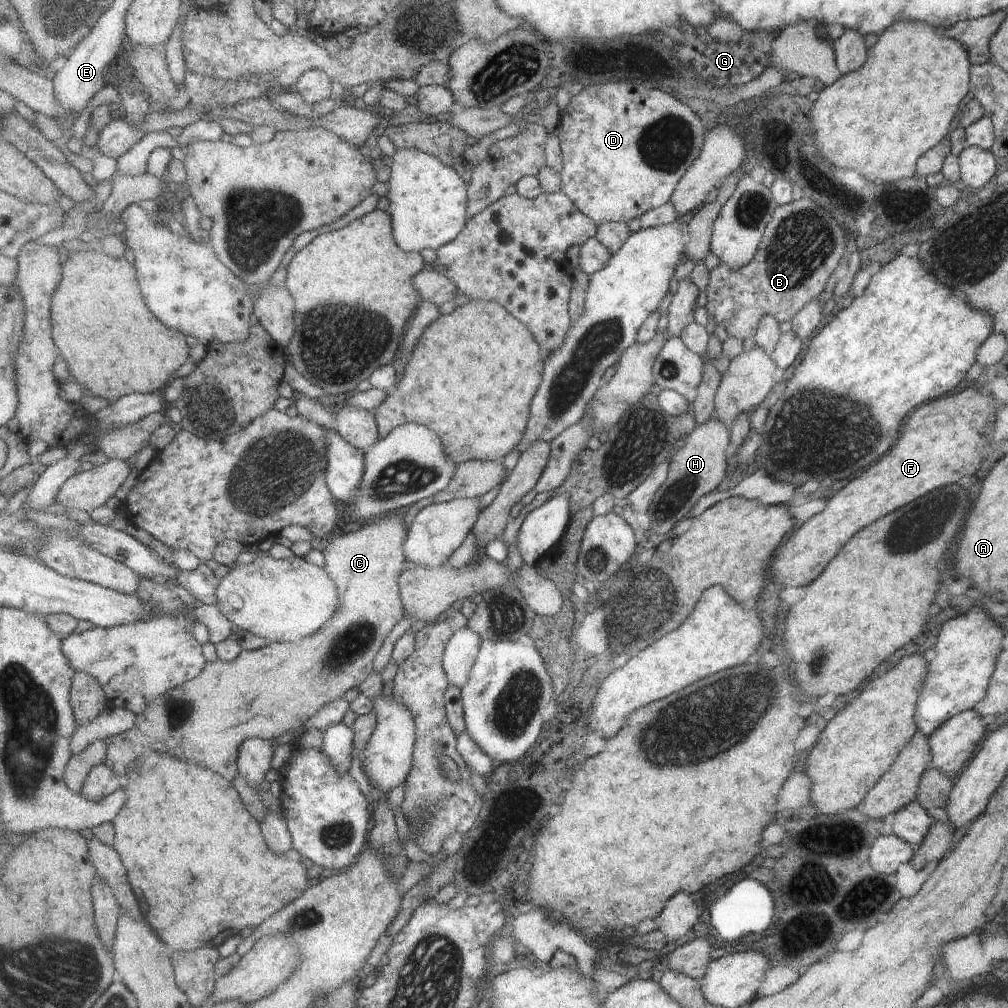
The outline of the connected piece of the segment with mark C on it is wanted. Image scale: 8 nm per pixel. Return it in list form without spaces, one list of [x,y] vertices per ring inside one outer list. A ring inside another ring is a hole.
[[[389,514],[328,543],[324,550],[327,560],[324,568],[337,584],[340,603],[325,628],[297,642],[279,642],[256,651],[241,651],[239,658],[231,662],[221,659],[208,662],[197,678],[159,696],[145,710],[145,714],[137,715],[137,722],[131,730],[112,736],[107,741],[107,760],[104,764],[125,778],[129,766],[137,759],[145,758],[150,752],[163,750],[171,756],[179,756],[181,760],[205,764],[215,772],[221,772],[229,782],[235,782],[239,775],[237,758],[245,740],[260,738],[271,741],[290,732],[302,731],[305,724],[321,712],[323,706],[345,698],[347,692],[358,689],[367,676],[374,672],[375,656],[383,648],[393,628],[403,620],[404,601],[398,580],[406,570],[403,561],[407,561],[407,558],[403,548],[407,536],[403,517]]]

